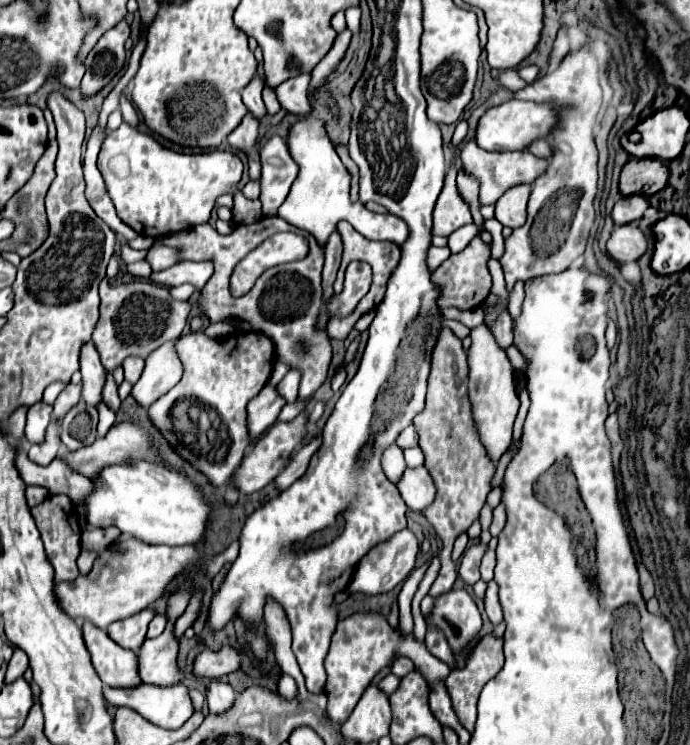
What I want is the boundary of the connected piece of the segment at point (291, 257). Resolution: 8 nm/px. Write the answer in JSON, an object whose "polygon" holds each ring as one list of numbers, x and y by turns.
{"polygon":[[275,233,273,237,265,239,261,247,255,247,245,259,241,259,241,265,233,269,231,285,229,285,231,295,233,297,245,295,263,271,279,263,299,261,307,253,309,253,309,245,305,237,295,233]]}

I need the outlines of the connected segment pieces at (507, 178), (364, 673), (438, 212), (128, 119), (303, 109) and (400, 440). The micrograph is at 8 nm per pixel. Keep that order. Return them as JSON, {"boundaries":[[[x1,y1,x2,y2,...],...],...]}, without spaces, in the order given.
{"boundaries":[[[465,141,459,159,461,159,461,169,479,181,481,205,493,205,507,189,521,185,521,183,533,183,537,179,537,175,543,175,547,169,547,159,535,157,529,151,507,151,507,153,493,151,493,153,489,153,485,149,477,147,473,141]],[[355,613,343,621,337,623,337,629,333,633,331,639,331,649,325,657,325,669,327,669,327,683,325,683,325,695,327,695,327,717,331,721,343,723,353,707,357,705,357,701,361,699,365,687,369,685,369,681,387,665,393,663,395,657,405,655,409,657,417,671,421,671,421,675,425,675,425,681,433,683,433,681,443,681,449,675,449,667,445,663,441,663,439,659,435,659,425,643,417,643,413,639,413,635,409,637,401,637,399,631,393,631,387,623,387,619,379,613]],[[455,173,445,175,443,191,435,203,433,209,433,235,449,237,455,229,473,223,469,205,461,199,457,185,455,185]],[[121,95,121,111,123,111,123,119,125,119,125,123,131,125,131,127,137,127,137,123,139,123,137,111,135,111,135,107,131,105,131,101,129,101,125,95]],[[302,73,281,83,277,89,275,89,275,95,277,95,277,101,279,105,287,111,287,113,293,113,293,115,309,115,309,97,307,97,307,85,311,80,311,73]],[[407,427,405,431,401,431,401,435,398,436,396,444,401,449,408,449,417,447,417,433,413,427]]]}

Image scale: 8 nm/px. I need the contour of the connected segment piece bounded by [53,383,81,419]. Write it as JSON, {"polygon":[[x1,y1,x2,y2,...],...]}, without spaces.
{"polygon":[[67,383,65,389,59,393,57,401,55,401,55,411,53,411,53,417,57,419,63,419,63,415,81,399,81,387,79,385,73,385,73,383]]}

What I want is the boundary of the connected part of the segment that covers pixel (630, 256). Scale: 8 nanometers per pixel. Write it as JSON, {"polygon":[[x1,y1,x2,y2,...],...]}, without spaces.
{"polygon":[[637,223,629,225,617,225,611,231,611,237,607,241,607,255,617,263,629,263,637,261,647,251,647,237,637,227]]}

